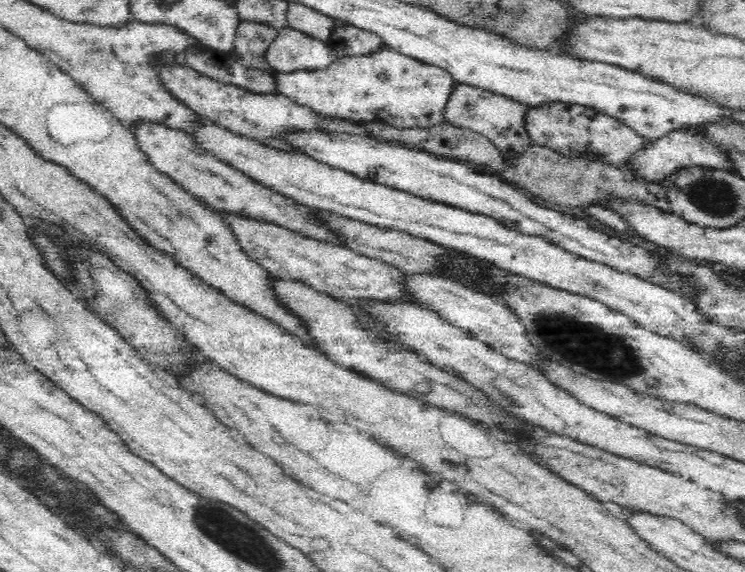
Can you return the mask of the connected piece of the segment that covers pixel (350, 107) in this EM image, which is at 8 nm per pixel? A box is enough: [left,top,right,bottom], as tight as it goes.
[274,46,458,129]

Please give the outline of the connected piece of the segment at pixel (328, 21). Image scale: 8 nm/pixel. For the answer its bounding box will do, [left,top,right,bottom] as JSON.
[287,3,336,43]

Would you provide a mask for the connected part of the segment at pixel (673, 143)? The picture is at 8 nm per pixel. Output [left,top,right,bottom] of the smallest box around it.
[631,129,728,183]

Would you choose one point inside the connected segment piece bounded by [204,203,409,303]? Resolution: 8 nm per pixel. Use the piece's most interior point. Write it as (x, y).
(287, 254)

